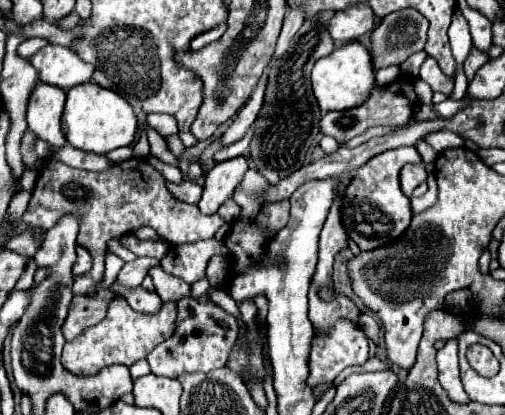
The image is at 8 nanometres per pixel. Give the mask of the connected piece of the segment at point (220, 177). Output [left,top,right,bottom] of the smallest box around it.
[199,155,249,215]

